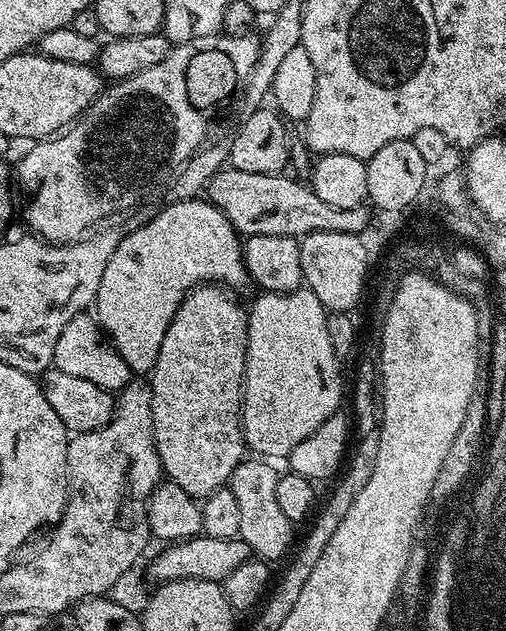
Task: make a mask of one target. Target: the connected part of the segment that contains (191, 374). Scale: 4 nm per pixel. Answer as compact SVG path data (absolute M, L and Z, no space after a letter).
M213 282L199 285L185 296L166 330L166 338L162 338L156 365L150 373L152 429L163 475L171 483L182 486L186 494L197 498L225 487L246 456L243 431L238 430L235 423L232 425L220 420L220 408L212 404L212 400L239 401L244 391L248 314L245 305L240 305L234 297L224 292L227 291Z

